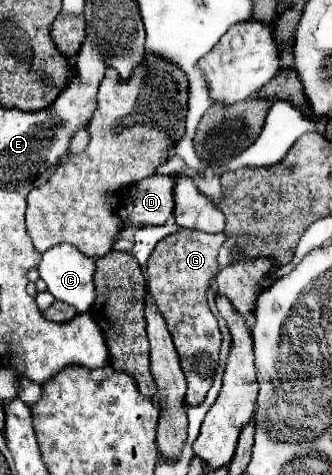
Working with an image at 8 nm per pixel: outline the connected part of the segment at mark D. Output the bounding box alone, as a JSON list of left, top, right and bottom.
[120,176,174,226]

